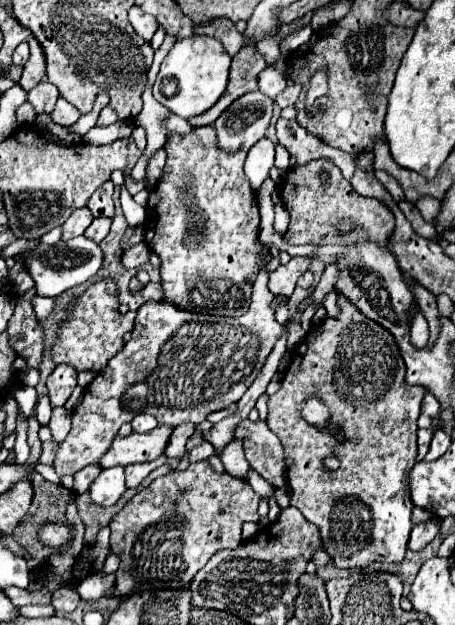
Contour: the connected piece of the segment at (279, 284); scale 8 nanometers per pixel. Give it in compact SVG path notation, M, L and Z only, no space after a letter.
M300 255L292 257L288 265L282 265L282 267L278 267L278 269L274 269L270 273L268 289L274 295L286 295L286 297L290 297L292 291L294 291L294 287L296 287L296 279L304 271L308 271L310 263L312 263L312 257L300 257Z

